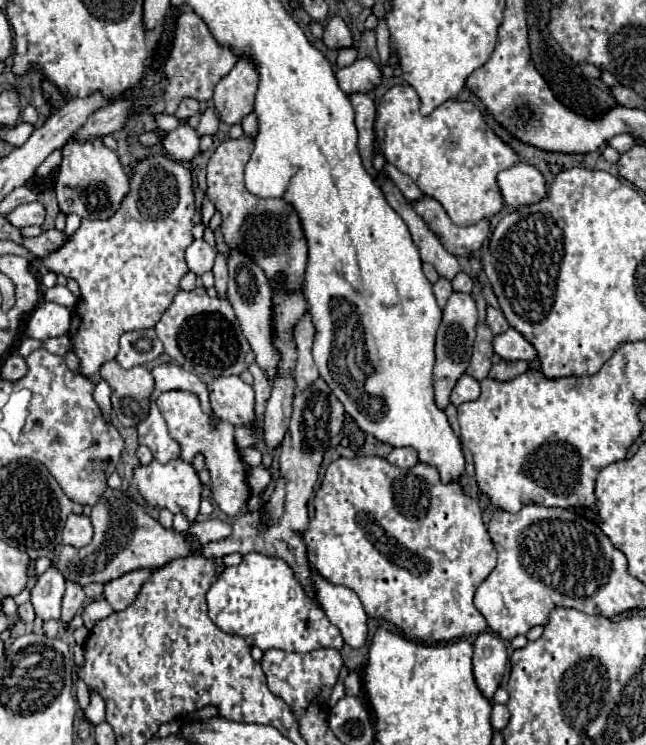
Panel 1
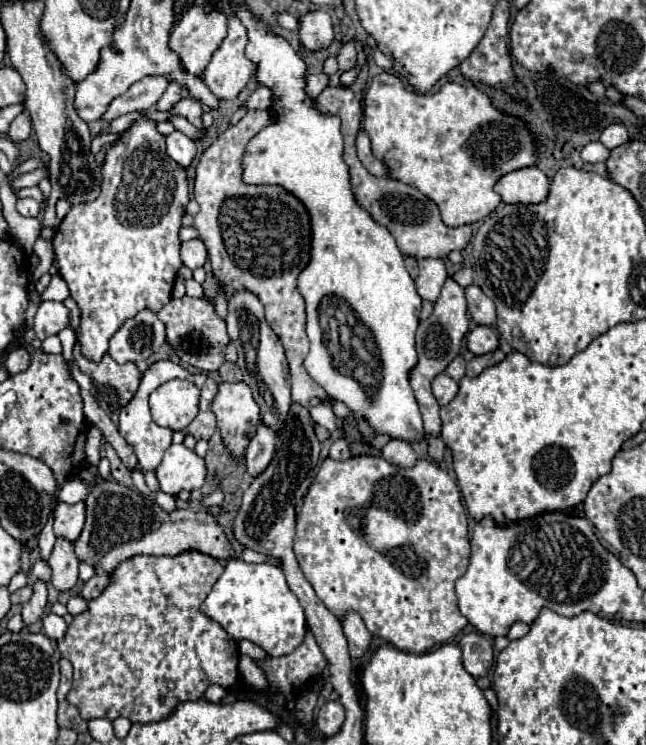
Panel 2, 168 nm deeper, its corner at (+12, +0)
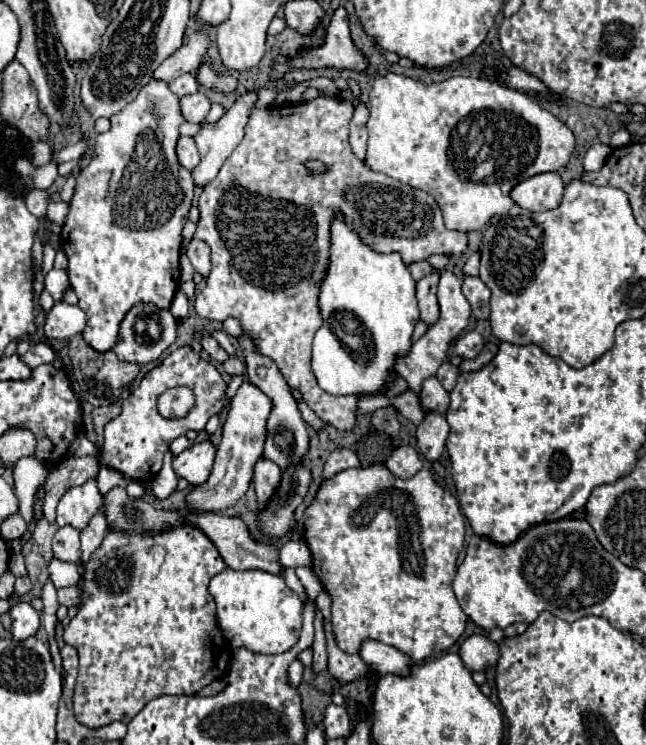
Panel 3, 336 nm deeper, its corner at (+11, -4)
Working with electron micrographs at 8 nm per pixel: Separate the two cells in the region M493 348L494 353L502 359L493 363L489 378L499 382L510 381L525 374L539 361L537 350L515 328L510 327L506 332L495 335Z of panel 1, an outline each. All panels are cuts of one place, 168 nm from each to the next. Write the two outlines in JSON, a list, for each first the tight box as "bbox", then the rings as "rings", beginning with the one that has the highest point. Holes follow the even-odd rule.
[{"bbox":[493,327,539,366],"rings":[[[510,327],[506,332],[495,335],[493,348],[503,360],[520,360],[531,366],[536,366],[539,361],[537,350],[515,328]]]},{"bbox":[489,360,531,382],"rings":[[[503,360],[493,363],[489,372],[489,378],[498,380],[499,382],[510,381],[516,376],[521,376],[530,370],[531,365],[528,362],[516,360]]]}]

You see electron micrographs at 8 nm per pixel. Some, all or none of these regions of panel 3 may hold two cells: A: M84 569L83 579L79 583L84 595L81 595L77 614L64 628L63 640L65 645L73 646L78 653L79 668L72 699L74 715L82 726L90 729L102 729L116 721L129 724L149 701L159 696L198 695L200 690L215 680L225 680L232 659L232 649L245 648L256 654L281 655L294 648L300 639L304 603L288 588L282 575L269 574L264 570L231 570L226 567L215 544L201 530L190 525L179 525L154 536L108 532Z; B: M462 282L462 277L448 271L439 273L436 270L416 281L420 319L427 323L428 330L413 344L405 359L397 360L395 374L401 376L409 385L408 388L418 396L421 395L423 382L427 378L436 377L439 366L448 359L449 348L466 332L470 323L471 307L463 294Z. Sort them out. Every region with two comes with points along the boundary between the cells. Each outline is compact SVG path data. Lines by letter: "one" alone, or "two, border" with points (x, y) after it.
A: two, border (226, 567), (208, 583), (207, 589), (213, 598), (218, 626), (222, 636), (232, 648)
B: two, border (440, 273), (436, 290), (439, 315), (428, 325)

